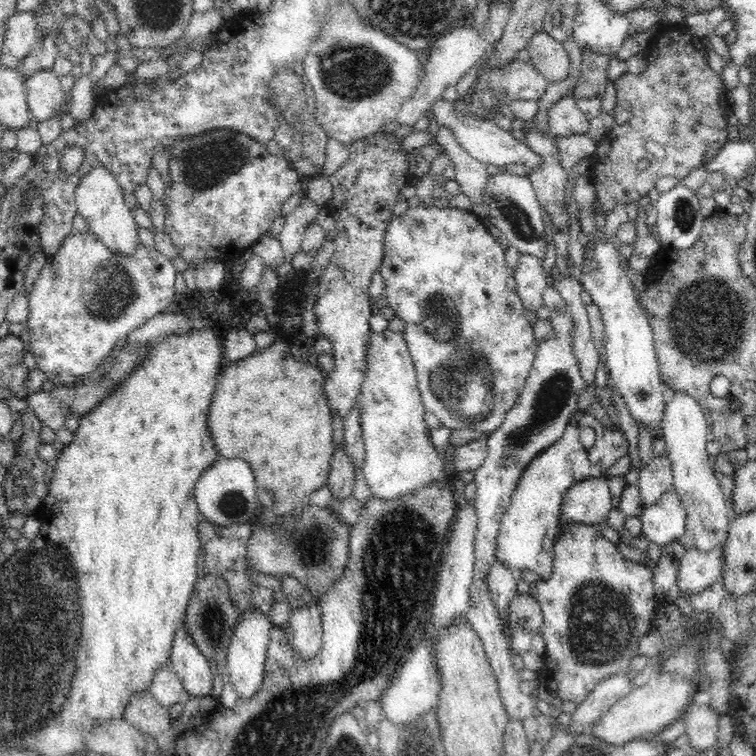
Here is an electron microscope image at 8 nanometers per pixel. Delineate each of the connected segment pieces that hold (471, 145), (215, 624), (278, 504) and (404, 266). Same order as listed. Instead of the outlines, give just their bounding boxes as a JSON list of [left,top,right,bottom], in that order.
[[430,98,541,172],[182,520,275,668],[208,269,335,516],[380,205,539,430]]

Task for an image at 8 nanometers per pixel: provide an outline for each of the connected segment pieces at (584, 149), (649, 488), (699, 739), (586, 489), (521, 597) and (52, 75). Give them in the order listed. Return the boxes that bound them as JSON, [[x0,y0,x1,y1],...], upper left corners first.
[[556,134,597,172],[635,455,672,506],[681,704,720,751],[560,477,613,525],[507,593,543,634],[25,69,64,122]]

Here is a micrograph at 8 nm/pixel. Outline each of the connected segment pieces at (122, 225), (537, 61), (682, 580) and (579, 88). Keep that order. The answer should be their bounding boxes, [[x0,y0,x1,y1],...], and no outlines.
[[75,166,139,256],[525,30,569,83],[676,544,723,598],[571,48,612,100]]

